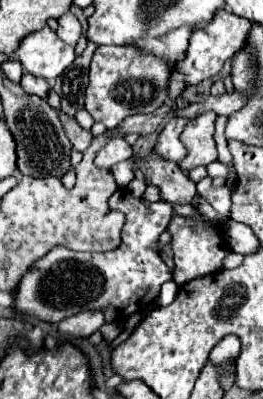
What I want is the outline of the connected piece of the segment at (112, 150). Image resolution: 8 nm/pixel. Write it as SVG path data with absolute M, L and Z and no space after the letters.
M114 136L108 140L108 144L98 152L94 164L98 168L112 168L114 164L132 158L132 146L124 140L124 136Z

